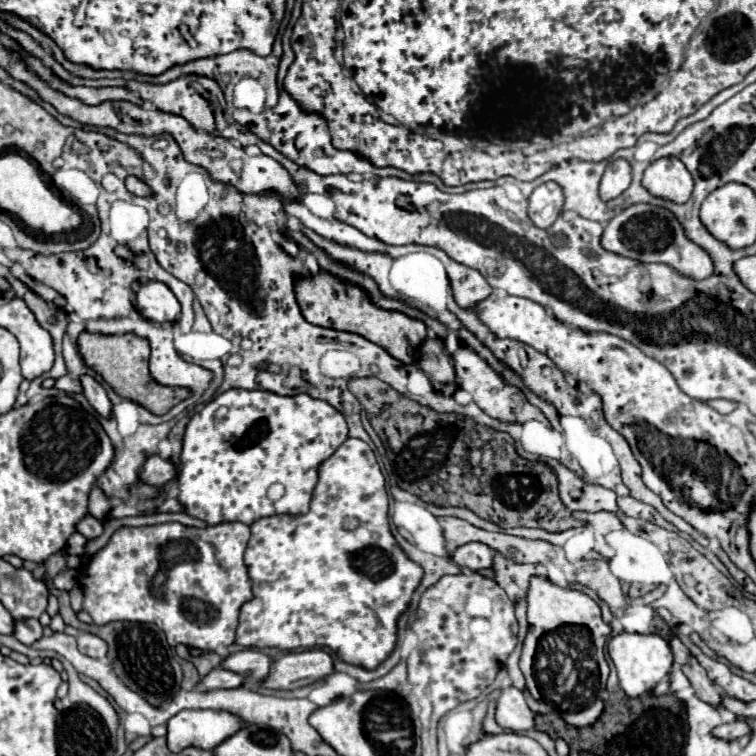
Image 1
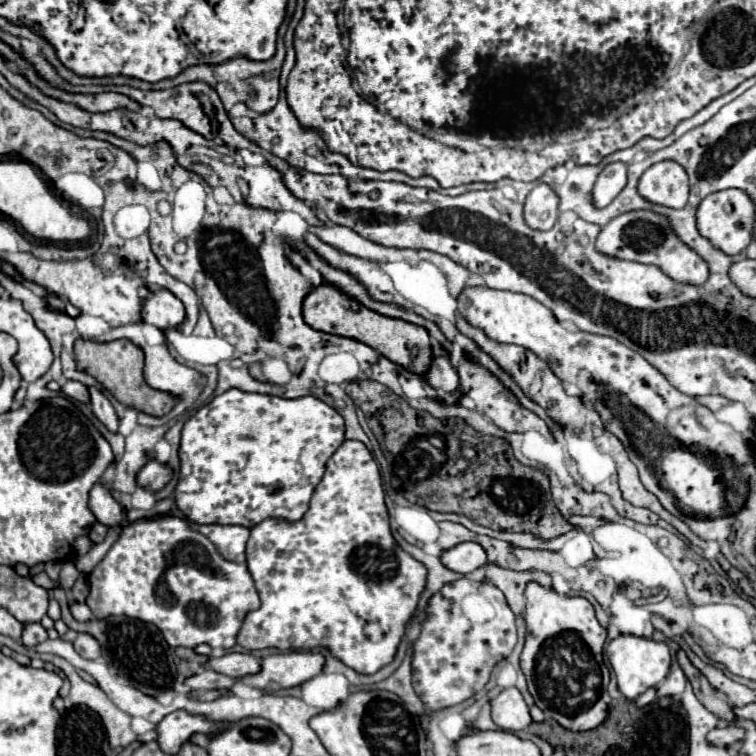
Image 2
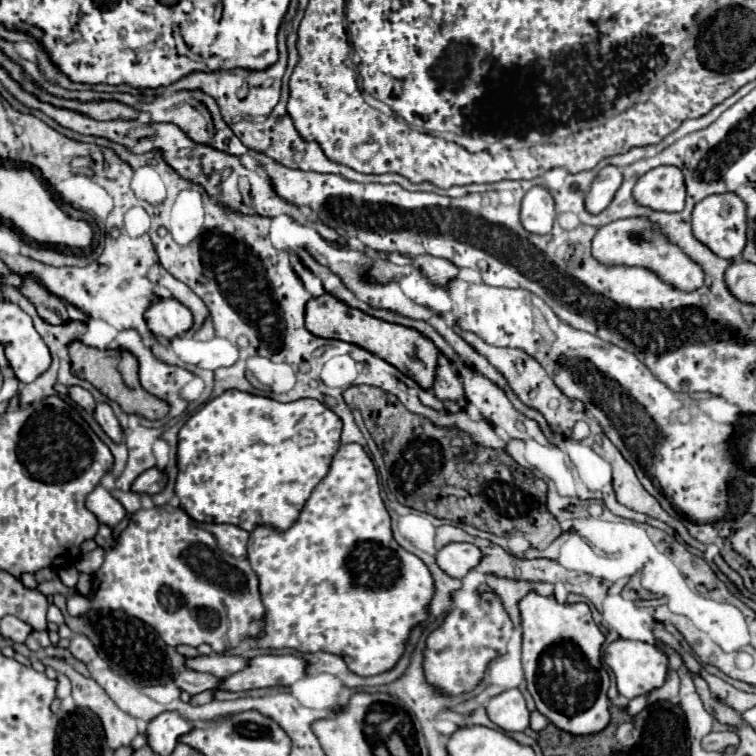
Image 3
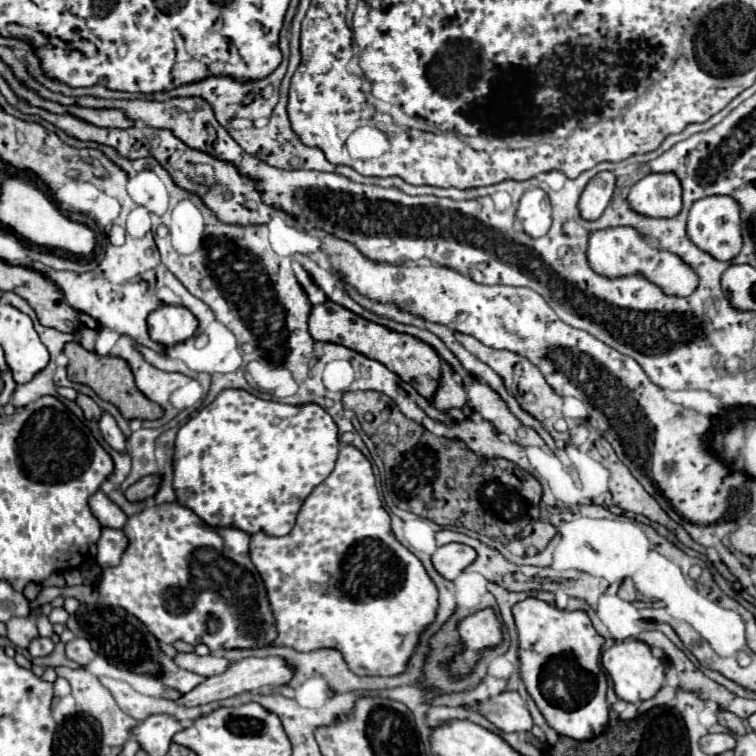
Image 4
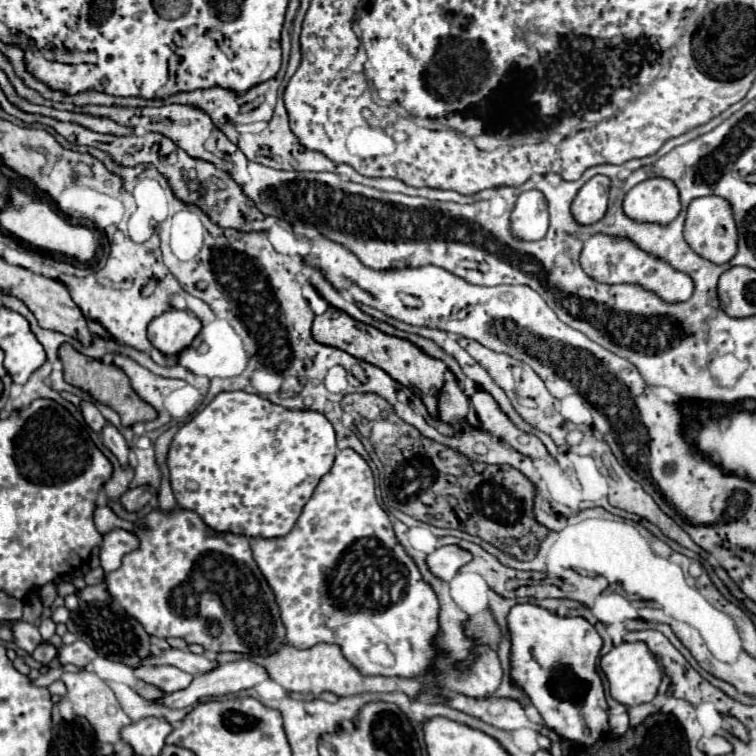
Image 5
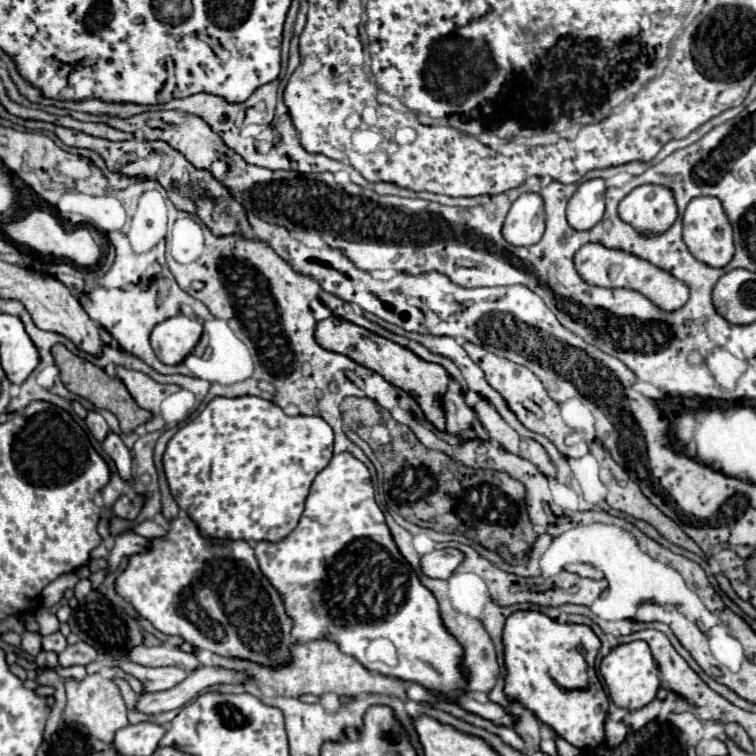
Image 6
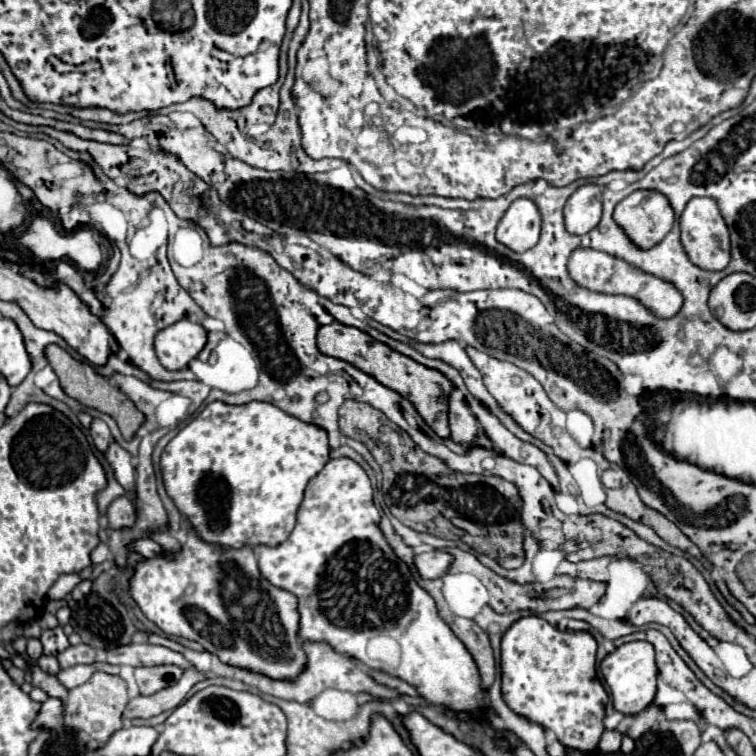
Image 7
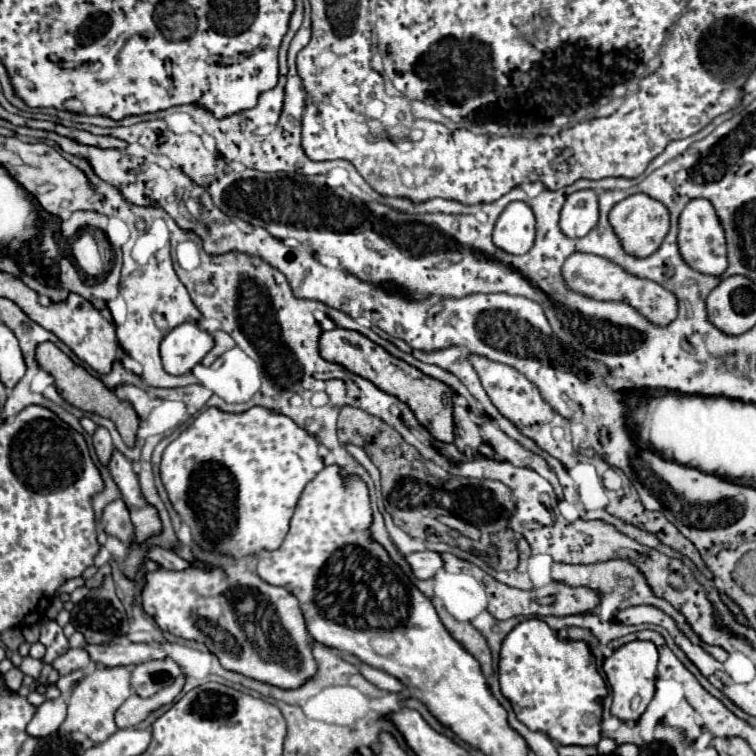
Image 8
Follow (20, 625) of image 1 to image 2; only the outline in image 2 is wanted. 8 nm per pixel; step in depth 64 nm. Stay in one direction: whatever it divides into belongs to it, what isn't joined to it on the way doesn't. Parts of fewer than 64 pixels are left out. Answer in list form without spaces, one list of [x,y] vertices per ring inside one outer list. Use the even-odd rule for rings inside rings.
[[[28,622],[28,624],[22,624],[22,626],[24,628],[22,628],[22,638],[20,640],[28,648],[34,648],[36,644],[40,644],[40,642],[44,642],[48,638],[46,630],[38,622]]]

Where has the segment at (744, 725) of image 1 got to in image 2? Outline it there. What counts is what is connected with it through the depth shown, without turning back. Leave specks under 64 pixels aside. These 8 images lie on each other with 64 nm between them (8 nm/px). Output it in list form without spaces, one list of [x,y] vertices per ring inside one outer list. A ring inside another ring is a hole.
[[[728,724],[726,728],[714,728],[712,732],[708,732],[708,740],[716,746],[730,746],[742,738],[744,738],[744,728],[736,724]]]

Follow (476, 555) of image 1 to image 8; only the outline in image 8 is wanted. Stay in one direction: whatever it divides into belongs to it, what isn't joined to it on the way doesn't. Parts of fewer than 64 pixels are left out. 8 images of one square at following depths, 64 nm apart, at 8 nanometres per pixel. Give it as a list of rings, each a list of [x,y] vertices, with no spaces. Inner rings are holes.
[[[430,550],[412,552],[412,554],[406,556],[406,560],[412,566],[412,572],[416,574],[416,578],[420,578],[420,580],[432,578],[444,564],[442,556],[438,552],[430,552]]]

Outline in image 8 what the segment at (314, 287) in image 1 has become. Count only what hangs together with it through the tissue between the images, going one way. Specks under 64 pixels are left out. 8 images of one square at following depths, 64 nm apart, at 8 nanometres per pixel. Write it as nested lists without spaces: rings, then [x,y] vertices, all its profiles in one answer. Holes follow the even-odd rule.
[[[346,328],[326,330],[320,334],[318,342],[320,342],[322,358],[342,364],[350,372],[374,382],[380,390],[406,402],[412,408],[412,412],[416,414],[416,418],[420,420],[420,424],[424,428],[428,428],[436,440],[440,440],[440,442],[452,442],[454,440],[454,422],[452,422],[454,390],[450,386],[446,386],[444,382],[440,382],[432,376],[422,374],[418,368],[414,368],[408,362],[388,354],[382,346],[374,344],[372,340],[368,340],[366,336],[362,336],[360,332],[354,332],[354,330],[346,330]]]

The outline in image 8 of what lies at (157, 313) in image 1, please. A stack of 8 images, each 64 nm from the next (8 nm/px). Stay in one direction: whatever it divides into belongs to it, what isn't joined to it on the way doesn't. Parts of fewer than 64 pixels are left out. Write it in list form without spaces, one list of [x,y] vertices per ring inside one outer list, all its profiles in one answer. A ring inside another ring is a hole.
[[[184,322],[172,328],[172,332],[168,332],[168,336],[164,336],[160,342],[162,366],[168,374],[186,374],[204,358],[212,346],[214,340],[208,332],[198,328],[198,324]]]

